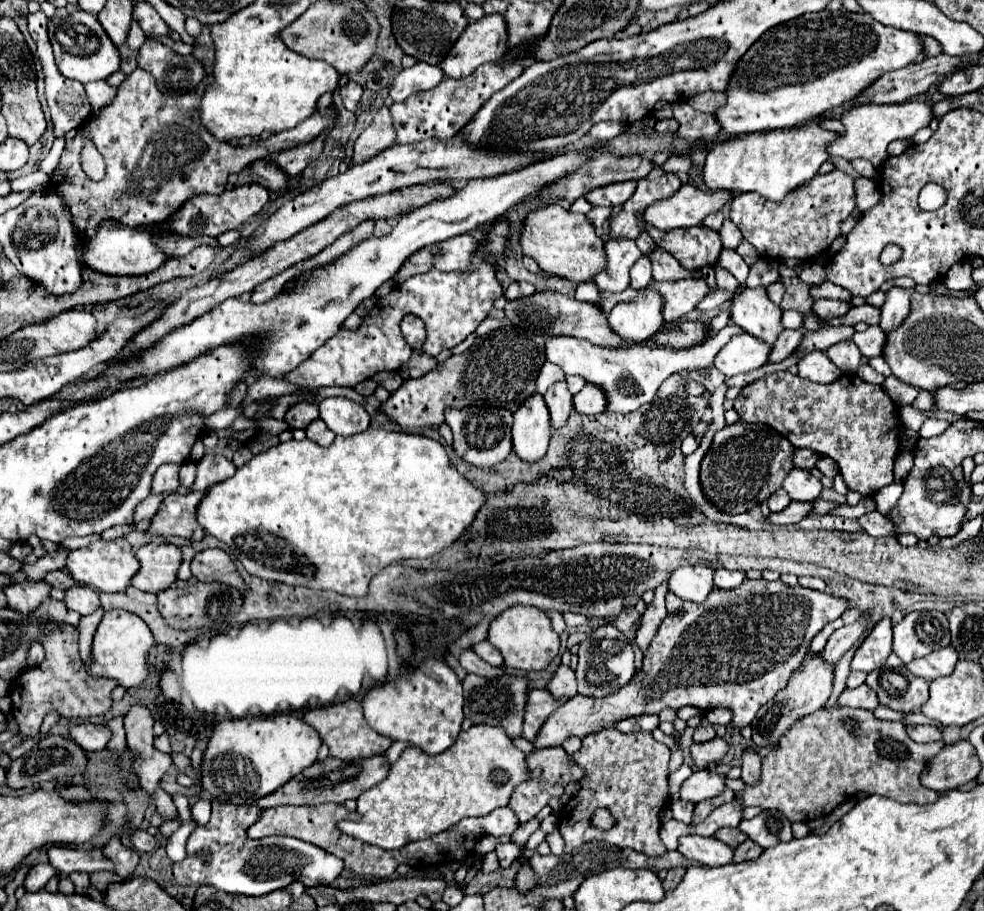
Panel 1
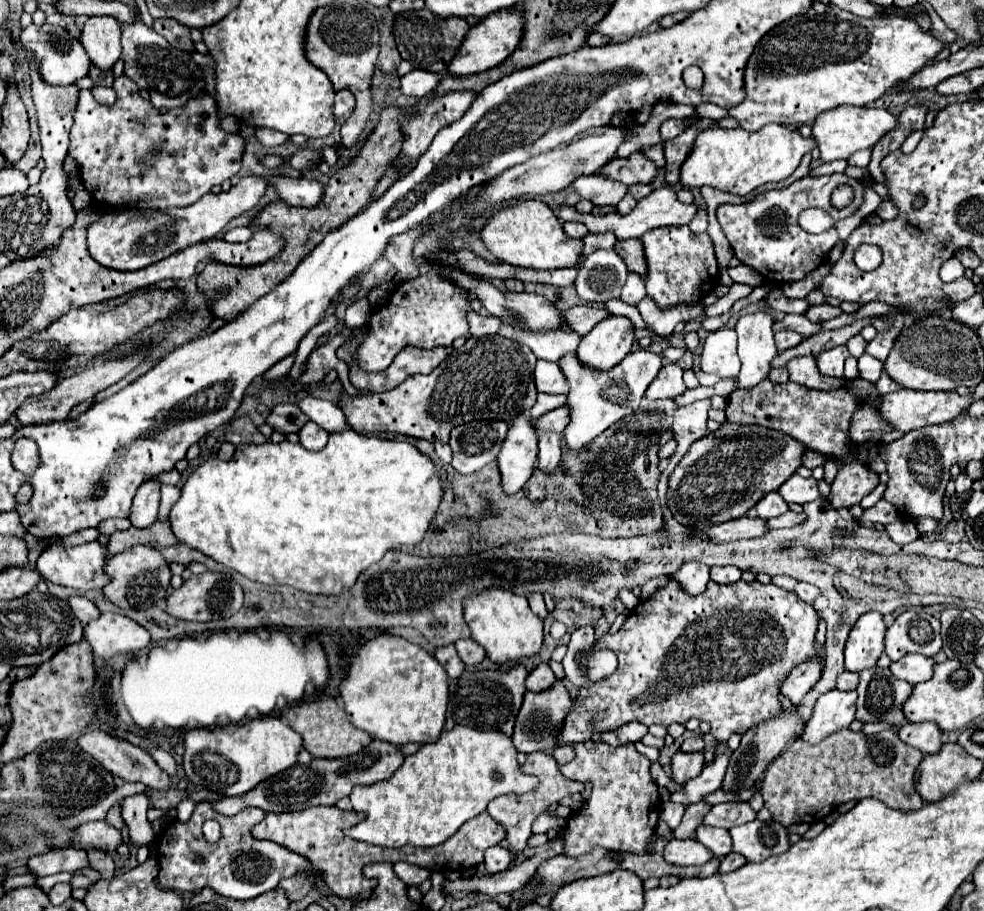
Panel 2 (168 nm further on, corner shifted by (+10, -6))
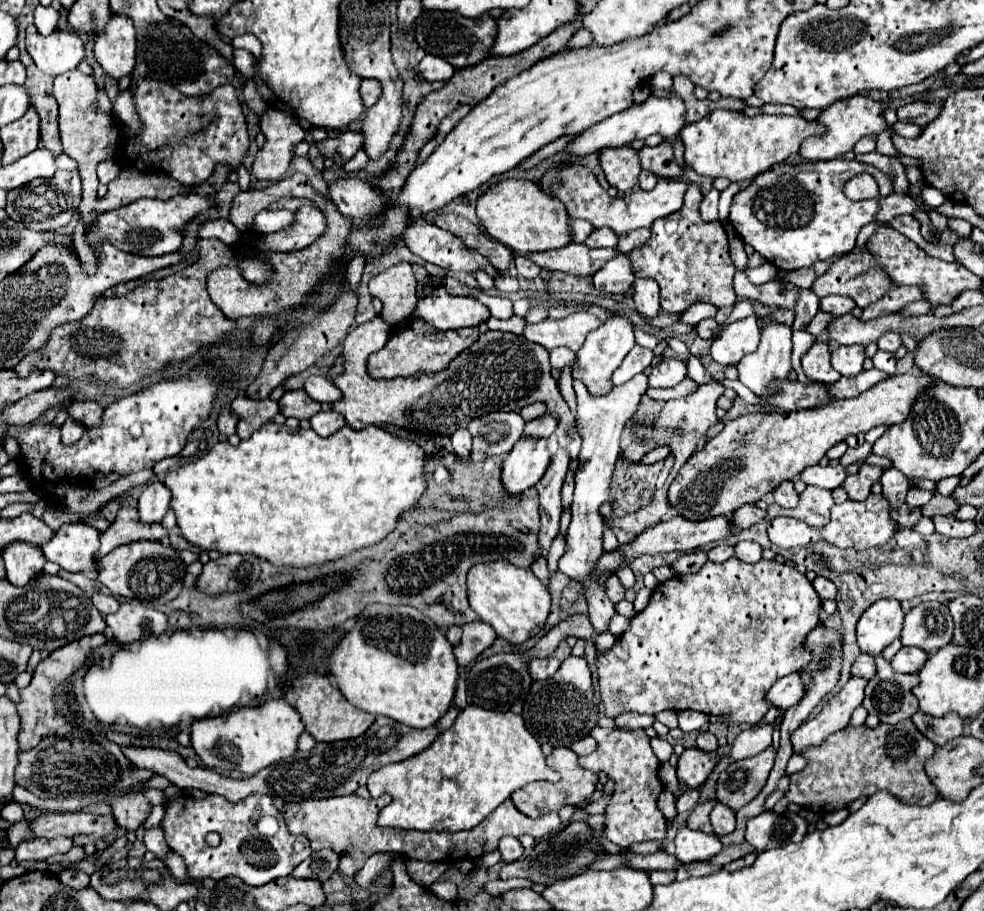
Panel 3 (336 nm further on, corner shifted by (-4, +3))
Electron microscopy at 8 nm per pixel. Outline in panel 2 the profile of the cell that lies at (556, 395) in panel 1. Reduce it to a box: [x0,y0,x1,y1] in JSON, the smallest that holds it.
[538,433,562,471]

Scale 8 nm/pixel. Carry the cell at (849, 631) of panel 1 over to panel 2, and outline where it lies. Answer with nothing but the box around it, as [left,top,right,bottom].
[780,653,824,705]

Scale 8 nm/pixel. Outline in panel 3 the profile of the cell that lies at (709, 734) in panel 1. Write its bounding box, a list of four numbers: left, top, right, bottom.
[698,732,718,752]

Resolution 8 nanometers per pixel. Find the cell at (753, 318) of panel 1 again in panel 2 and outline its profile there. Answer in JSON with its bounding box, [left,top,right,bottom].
[736,311,778,389]

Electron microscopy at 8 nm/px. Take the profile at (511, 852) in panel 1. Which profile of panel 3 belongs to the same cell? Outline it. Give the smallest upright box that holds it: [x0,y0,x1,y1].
[498,836,524,862]

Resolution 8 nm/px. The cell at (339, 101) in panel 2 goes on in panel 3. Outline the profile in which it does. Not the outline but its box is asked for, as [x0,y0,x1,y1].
[360,78,382,108]

